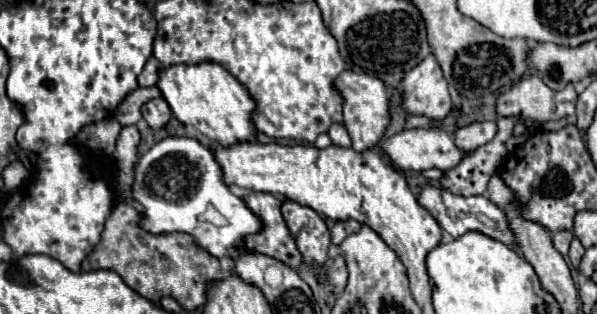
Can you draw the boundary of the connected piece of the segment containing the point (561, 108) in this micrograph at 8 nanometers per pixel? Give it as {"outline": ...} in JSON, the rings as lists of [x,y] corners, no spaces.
{"outline":[[[540,76],[522,78],[498,98],[498,116],[524,116],[534,122],[548,122],[572,116],[576,110],[576,90],[568,84],[564,90],[544,86]]]}

